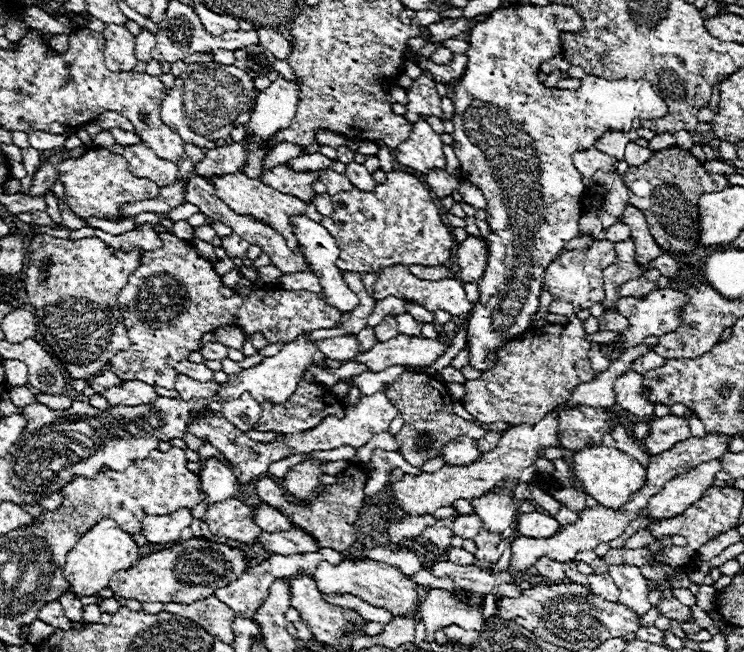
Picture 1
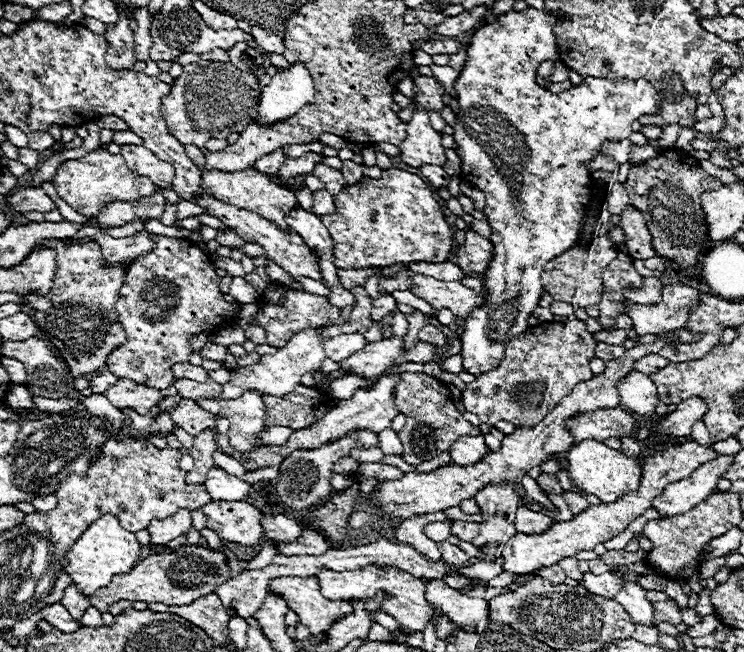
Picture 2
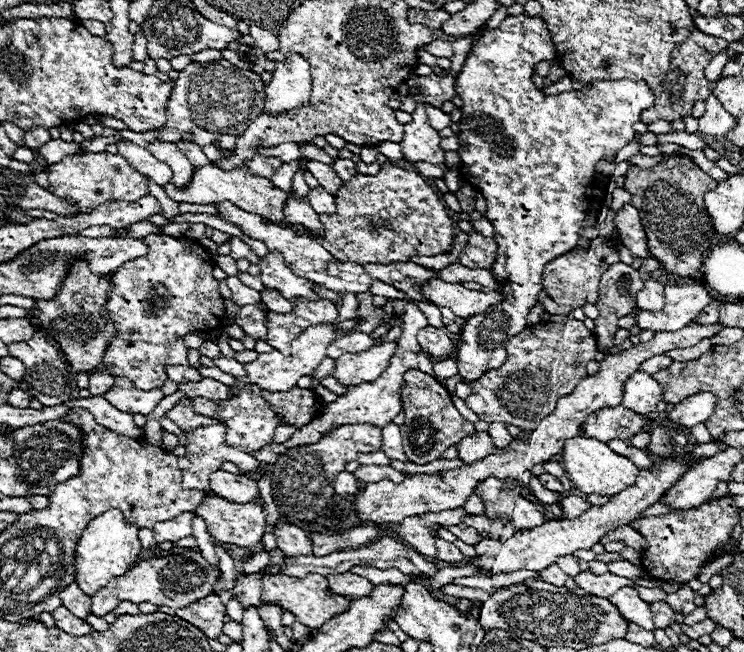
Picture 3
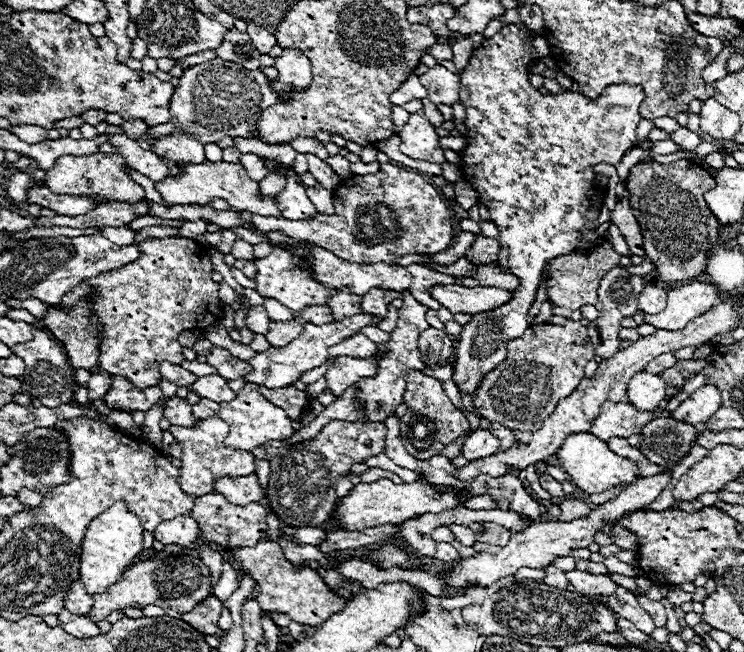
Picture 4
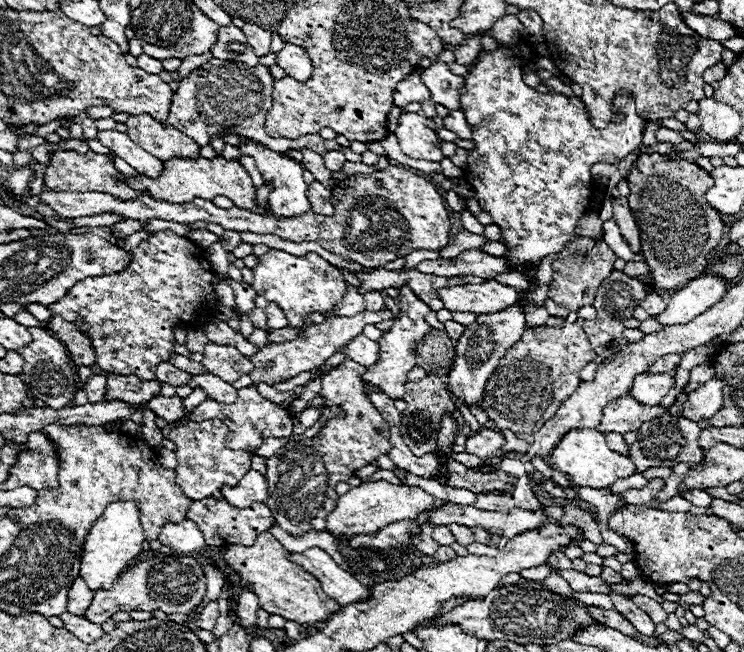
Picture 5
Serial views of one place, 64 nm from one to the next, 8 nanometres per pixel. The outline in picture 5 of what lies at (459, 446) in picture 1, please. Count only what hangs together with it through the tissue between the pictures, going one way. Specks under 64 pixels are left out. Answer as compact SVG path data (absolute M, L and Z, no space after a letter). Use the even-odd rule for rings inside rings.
M480 428L476 434L472 434L466 440L466 452L474 454L478 458L492 458L494 450L500 450L504 444L504 436L490 430L490 428Z

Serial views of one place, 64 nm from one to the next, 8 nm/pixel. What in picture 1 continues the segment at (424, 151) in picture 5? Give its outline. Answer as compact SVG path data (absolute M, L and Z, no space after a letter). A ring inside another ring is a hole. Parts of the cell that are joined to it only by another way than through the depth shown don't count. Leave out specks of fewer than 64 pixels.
M422 118L414 124L412 136L396 148L396 160L402 166L414 168L422 176L426 176L428 170L432 168L438 168L438 170L446 168L446 158L444 158L442 148L444 144L440 142L440 136Z

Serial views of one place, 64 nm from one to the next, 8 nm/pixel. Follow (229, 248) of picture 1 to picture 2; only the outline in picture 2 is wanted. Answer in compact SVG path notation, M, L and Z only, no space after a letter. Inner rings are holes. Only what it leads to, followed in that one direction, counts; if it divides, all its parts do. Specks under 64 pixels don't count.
M228 230L228 232L218 232L218 236L216 236L216 242L220 244L220 246L228 246L228 248L238 248L238 250L242 250L244 248L244 240L236 234L236 232L232 232L232 230Z

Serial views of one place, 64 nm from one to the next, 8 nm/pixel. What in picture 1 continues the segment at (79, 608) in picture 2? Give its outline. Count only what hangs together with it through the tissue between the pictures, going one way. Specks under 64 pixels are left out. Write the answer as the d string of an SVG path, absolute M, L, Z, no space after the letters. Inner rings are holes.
M64 594L60 596L60 604L68 616L68 620L72 622L82 622L82 602L74 596L74 594Z

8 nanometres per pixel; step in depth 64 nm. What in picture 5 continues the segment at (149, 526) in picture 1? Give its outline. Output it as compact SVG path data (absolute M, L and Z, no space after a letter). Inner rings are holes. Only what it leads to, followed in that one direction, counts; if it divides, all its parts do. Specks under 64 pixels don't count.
M184 518L180 524L164 524L158 540L176 552L198 552L206 546L202 532L188 518Z

